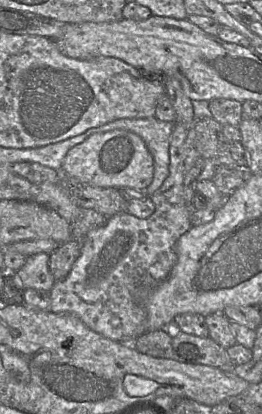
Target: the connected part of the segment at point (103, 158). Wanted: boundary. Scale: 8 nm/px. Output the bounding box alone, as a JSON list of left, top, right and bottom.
[61,130,154,190]

